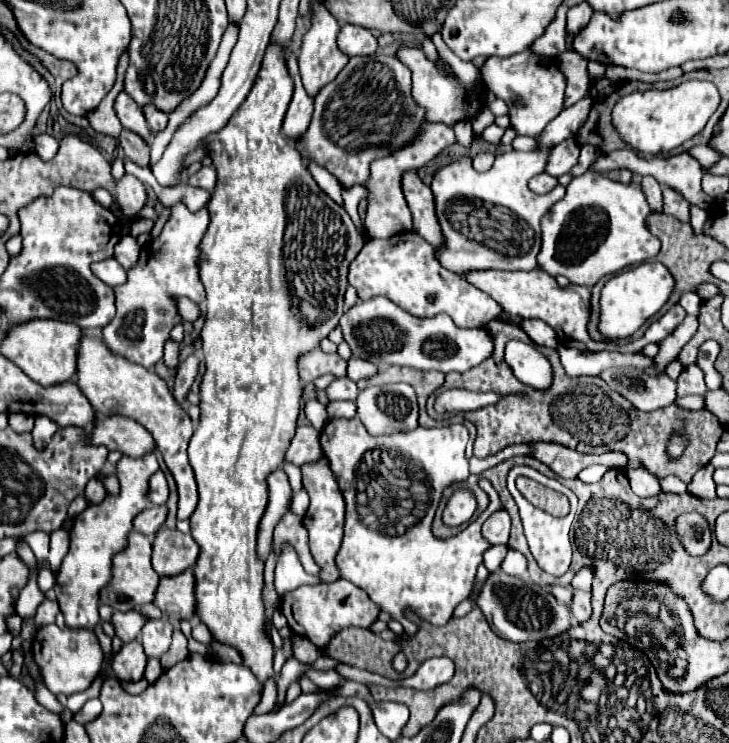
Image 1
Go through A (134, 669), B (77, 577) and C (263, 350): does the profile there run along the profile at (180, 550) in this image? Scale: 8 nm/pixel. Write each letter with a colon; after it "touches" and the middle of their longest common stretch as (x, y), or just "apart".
A: apart
B: apart
C: touches (198, 548)

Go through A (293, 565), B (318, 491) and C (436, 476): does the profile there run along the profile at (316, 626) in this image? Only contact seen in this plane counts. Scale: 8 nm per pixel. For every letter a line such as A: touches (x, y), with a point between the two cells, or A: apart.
A: touches (302, 585)
B: touches (332, 581)
C: touches (363, 591)

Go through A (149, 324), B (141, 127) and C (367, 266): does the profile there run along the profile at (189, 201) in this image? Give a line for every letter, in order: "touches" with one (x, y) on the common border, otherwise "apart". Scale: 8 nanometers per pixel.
A: touches (187, 208)
B: apart
C: apart

